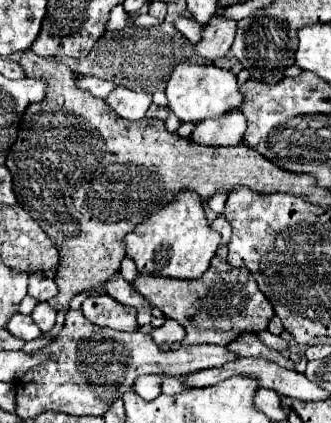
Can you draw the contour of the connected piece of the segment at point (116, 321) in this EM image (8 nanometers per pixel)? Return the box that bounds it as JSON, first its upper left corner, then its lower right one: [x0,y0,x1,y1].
[81,294,137,332]

